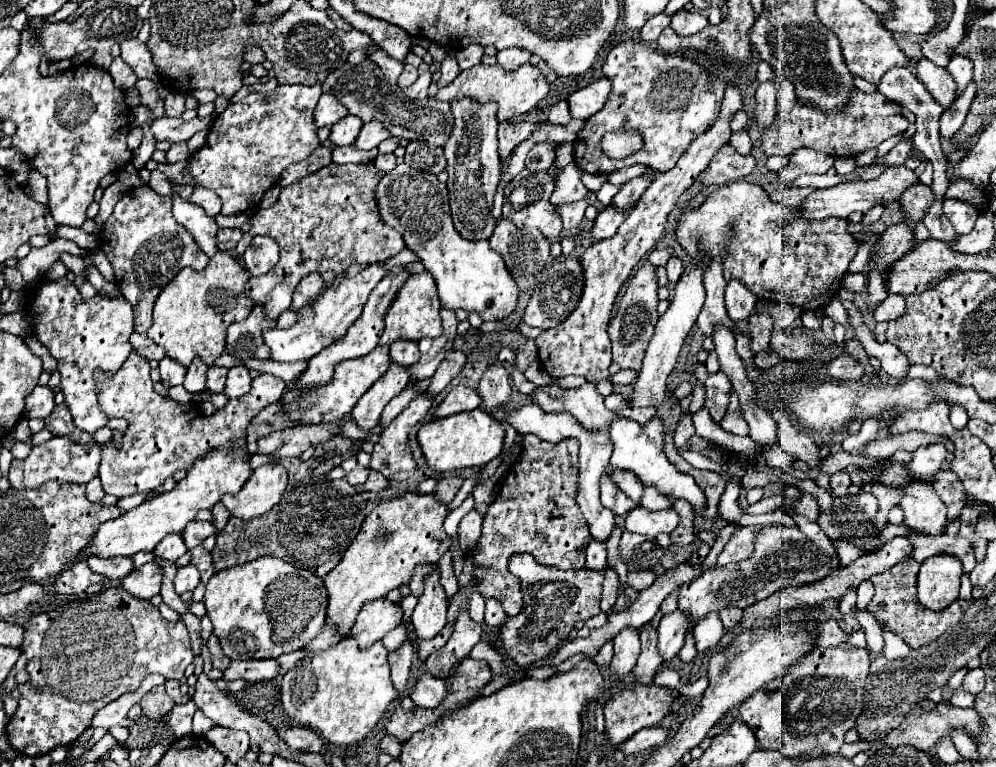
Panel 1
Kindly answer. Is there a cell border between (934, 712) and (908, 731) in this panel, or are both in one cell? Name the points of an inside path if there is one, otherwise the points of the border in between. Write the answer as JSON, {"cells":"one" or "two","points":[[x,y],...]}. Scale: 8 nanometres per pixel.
{"cells":"one","points":[[921,721]]}

